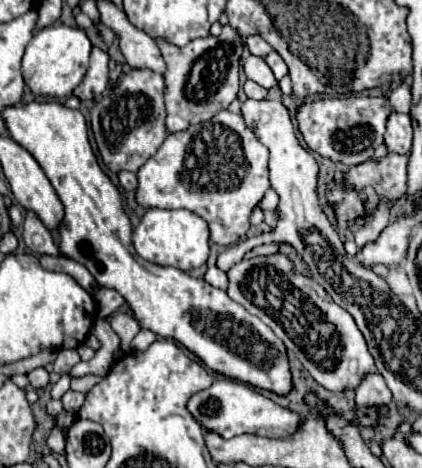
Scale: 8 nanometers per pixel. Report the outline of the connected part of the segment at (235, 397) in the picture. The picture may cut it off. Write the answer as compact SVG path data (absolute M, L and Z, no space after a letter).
M221 377L209 389L195 393L187 401L187 411L191 411L193 419L205 431L215 431L217 435L223 435L223 439L231 439L243 433L255 433L261 437L289 437L301 423L297 413L279 407L271 399L257 393L253 387L227 377Z

